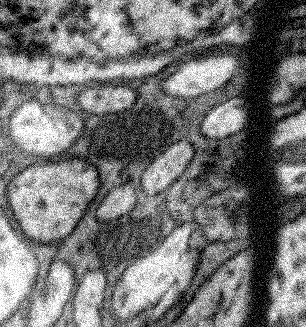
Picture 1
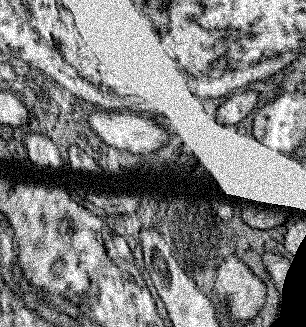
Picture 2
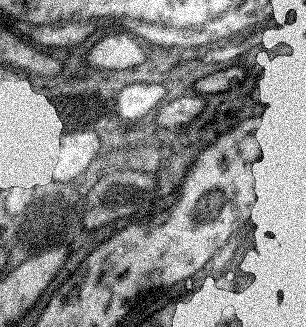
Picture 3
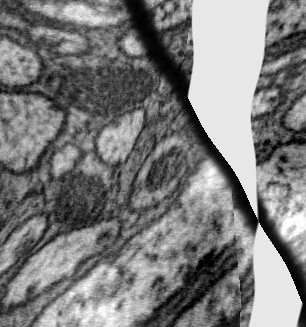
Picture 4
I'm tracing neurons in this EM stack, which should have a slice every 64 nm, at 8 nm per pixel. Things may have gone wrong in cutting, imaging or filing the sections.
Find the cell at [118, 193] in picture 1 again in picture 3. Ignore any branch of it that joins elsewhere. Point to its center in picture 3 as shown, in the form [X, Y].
[21, 193]

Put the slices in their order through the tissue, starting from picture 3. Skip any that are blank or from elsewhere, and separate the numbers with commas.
3, 4, 2, 1

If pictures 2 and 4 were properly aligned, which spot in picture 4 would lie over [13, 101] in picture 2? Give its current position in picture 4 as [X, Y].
[266, 96]

